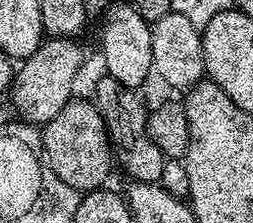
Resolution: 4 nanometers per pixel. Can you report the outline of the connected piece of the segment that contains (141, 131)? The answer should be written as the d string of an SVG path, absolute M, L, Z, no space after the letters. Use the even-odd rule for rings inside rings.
M106 74L100 76L100 80L95 84L93 103L99 109L104 126L110 136L110 143L114 145L113 156L118 167L120 164L131 175L130 179L134 183L159 184L165 157L158 146L144 142L148 109L143 108L143 100L139 97L140 93L136 89L121 86L121 82L117 82L117 78Z

